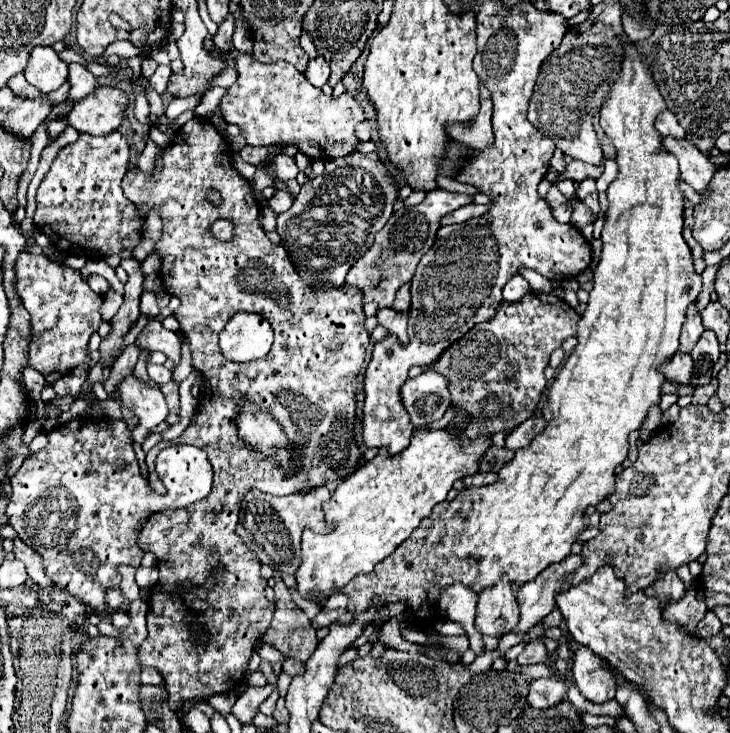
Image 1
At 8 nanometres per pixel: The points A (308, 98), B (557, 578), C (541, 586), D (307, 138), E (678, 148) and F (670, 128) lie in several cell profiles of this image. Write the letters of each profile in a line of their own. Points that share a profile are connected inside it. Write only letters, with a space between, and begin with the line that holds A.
A D
B C
E
F

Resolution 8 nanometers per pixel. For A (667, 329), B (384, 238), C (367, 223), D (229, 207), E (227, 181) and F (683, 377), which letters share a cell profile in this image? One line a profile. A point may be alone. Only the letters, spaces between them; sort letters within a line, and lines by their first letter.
A
B
C
D E
F

